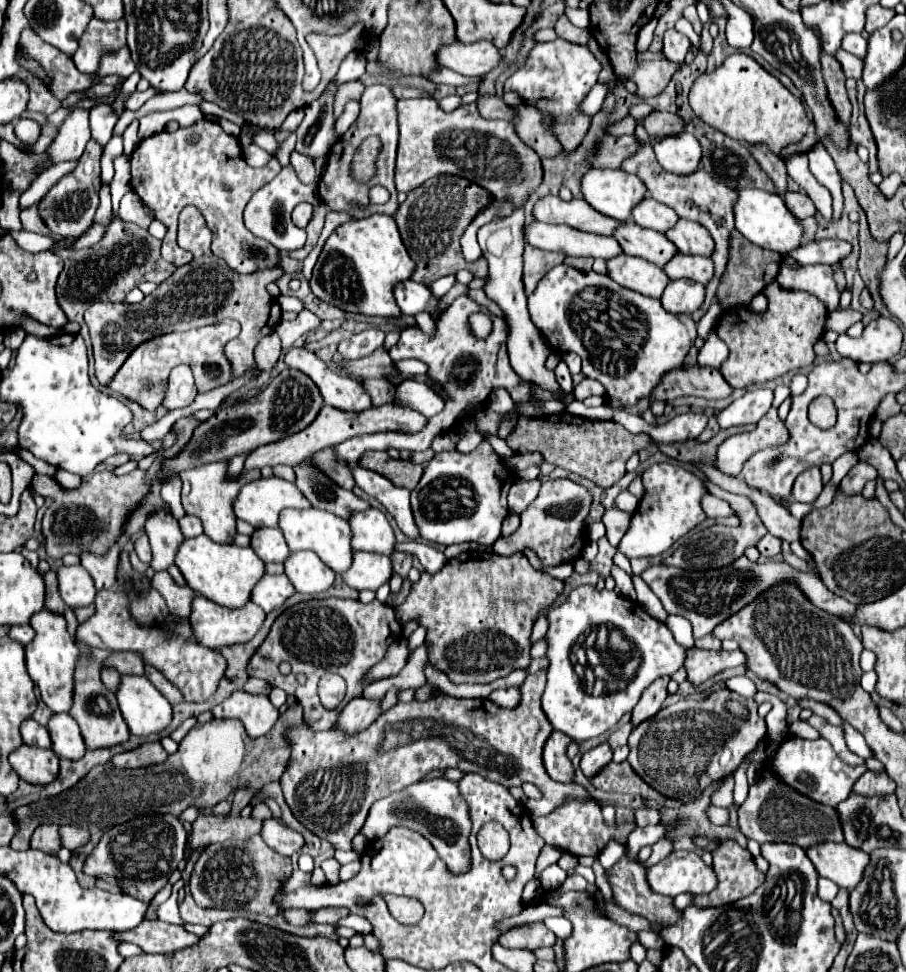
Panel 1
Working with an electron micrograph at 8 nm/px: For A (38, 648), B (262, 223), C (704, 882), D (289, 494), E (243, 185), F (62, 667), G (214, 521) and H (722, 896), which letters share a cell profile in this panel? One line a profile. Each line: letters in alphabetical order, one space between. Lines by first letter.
A F
B
C
D
E
G
H

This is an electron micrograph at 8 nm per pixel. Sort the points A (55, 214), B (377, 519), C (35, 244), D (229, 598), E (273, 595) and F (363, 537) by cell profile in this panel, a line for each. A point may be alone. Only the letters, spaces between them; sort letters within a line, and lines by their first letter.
A
B F
C
D
E

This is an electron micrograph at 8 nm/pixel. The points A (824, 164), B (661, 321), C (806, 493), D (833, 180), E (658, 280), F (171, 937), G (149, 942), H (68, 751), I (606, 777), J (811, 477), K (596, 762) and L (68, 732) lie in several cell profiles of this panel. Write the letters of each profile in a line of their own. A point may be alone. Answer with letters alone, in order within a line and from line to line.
A D
B
C J
E
F G
H L
I
K

